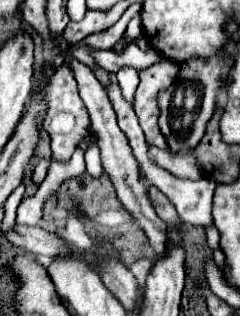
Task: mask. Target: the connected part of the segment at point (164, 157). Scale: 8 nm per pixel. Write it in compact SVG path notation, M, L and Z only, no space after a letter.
M151 146L151 154L153 154L153 160L157 160L159 166L167 168L177 178L189 178L189 180L201 178L201 166L197 166L197 160L193 158L193 154L171 156L167 152L161 152L155 146Z

